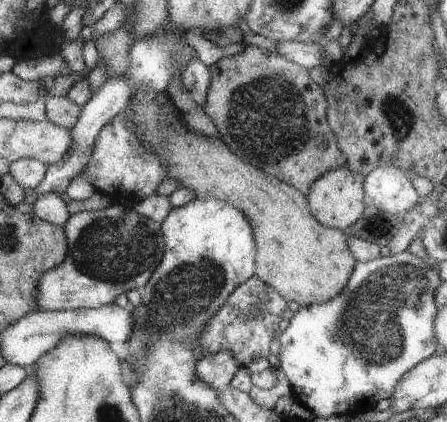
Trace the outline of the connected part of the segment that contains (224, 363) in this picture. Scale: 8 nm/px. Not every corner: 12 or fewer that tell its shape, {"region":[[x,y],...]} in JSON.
{"region":[[232,352],[198,359],[200,382],[220,392],[240,367]]}

